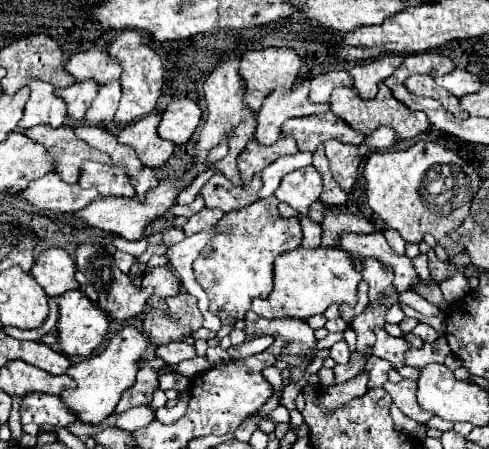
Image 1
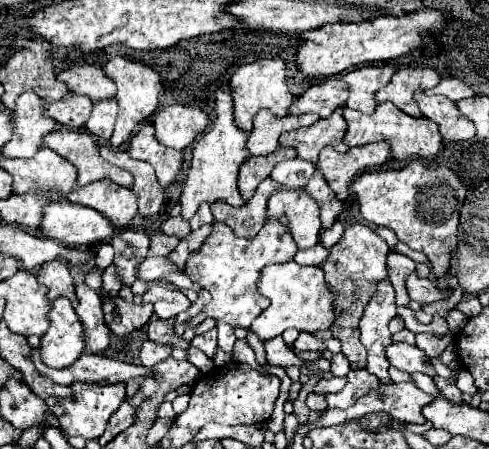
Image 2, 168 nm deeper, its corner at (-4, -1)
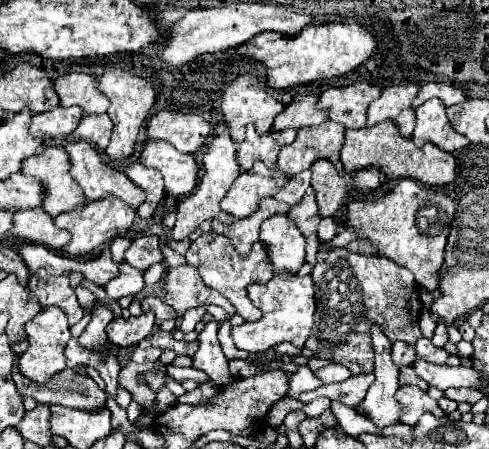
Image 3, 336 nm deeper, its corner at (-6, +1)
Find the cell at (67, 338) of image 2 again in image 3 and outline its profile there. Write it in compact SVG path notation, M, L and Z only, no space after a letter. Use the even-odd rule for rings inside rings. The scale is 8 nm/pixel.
M45 307L45 309L39 311L39 315L35 319L31 319L31 323L27 323L25 331L27 331L27 339L29 339L29 349L19 357L21 373L25 377L29 377L31 381L45 383L55 373L63 371L65 365L67 365L65 345L71 339L71 329L67 325L67 315L63 315L63 309L59 309L59 307Z

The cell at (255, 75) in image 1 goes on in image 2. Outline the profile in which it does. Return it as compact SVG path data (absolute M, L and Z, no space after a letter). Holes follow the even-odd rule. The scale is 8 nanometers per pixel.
M259 59L255 63L249 63L249 65L241 65L233 77L229 79L229 87L231 87L231 95L233 95L233 111L235 111L235 125L239 129L243 129L245 133L251 131L251 125L253 125L253 117L261 111L261 109L267 109L271 111L275 117L285 117L287 115L287 109L289 105L293 103L293 95L289 93L289 85L287 85L287 77L285 77L285 63L281 59Z

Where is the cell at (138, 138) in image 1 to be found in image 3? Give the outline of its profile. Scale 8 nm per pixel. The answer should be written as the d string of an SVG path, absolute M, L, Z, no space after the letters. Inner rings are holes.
M149 139L143 145L139 163L159 169L165 181L165 189L175 197L191 193L197 183L197 163L193 155L177 151L167 141Z

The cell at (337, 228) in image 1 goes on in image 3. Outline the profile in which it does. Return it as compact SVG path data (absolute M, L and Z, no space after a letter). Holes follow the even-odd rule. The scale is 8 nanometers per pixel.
M331 247L317 253L317 263L313 267L313 283L315 283L315 331L311 331L311 337L307 339L305 347L313 351L315 357L327 357L335 363L341 363L347 367L349 361L373 361L371 351L371 337L369 327L379 323L383 331L389 335L391 341L405 341L409 345L415 345L415 341L421 337L419 331L419 313L421 313L421 301L419 301L419 285L415 283L409 269L397 265L395 261L379 255L361 255L353 253L345 247Z

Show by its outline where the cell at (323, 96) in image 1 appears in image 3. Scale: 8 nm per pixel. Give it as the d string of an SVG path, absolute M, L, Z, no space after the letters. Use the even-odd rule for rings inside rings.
M315 93L305 95L299 101L293 101L275 117L273 129L281 131L289 127L301 129L301 127L321 125L323 121L327 121L327 109L317 109L317 101L319 101L319 95Z

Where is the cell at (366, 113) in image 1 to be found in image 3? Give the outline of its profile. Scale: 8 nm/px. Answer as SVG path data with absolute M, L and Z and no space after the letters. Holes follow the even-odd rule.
M391 119L381 121L373 127L347 129L345 143L341 149L341 163L347 171L357 171L369 165L379 165L381 171L387 175L387 179L411 177L427 185L447 185L455 179L455 159L451 153L441 151L435 143L425 143L419 149L413 143L413 139L407 139L399 133L399 127Z

